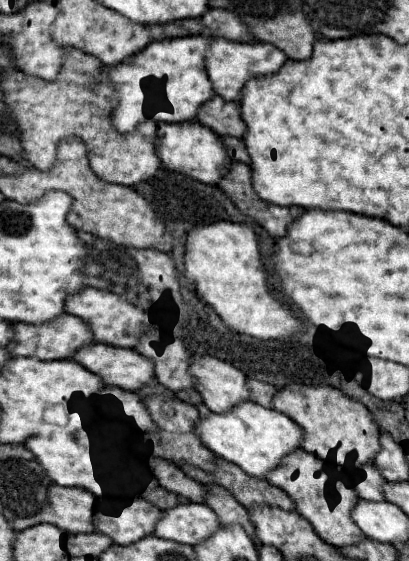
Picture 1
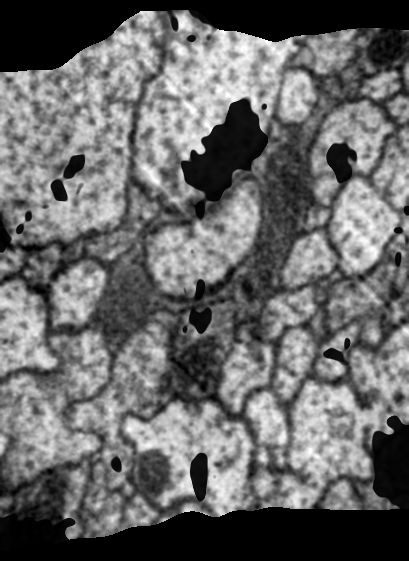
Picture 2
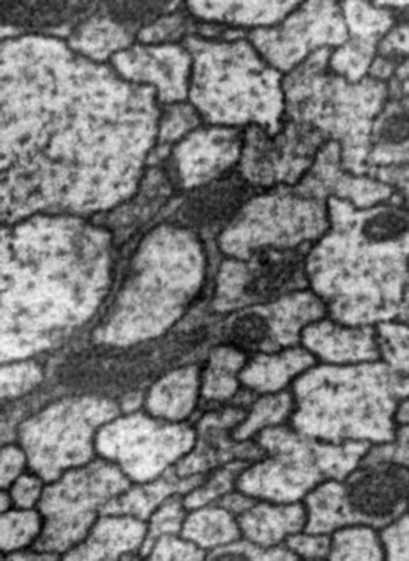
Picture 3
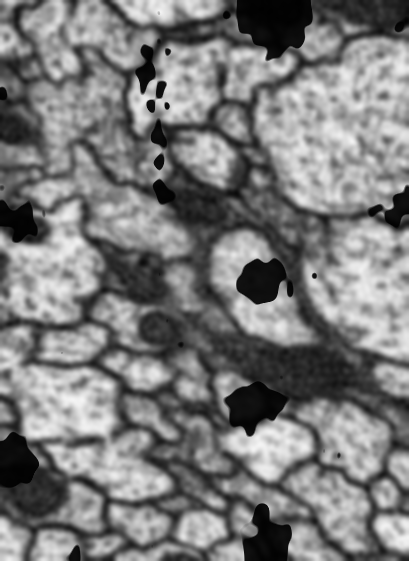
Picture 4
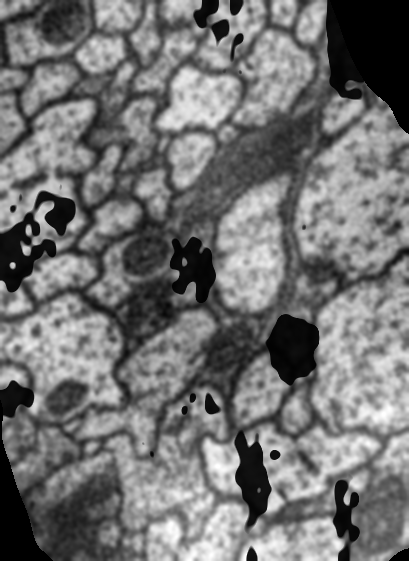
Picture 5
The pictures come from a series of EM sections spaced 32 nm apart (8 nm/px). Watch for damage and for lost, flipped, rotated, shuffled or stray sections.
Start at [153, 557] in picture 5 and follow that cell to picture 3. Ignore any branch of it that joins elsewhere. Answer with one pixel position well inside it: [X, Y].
[367, 25]

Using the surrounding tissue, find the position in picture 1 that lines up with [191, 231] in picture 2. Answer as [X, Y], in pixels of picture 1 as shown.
[254, 269]

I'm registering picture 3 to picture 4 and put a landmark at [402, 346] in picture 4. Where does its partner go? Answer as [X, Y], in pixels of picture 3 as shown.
[6, 346]

